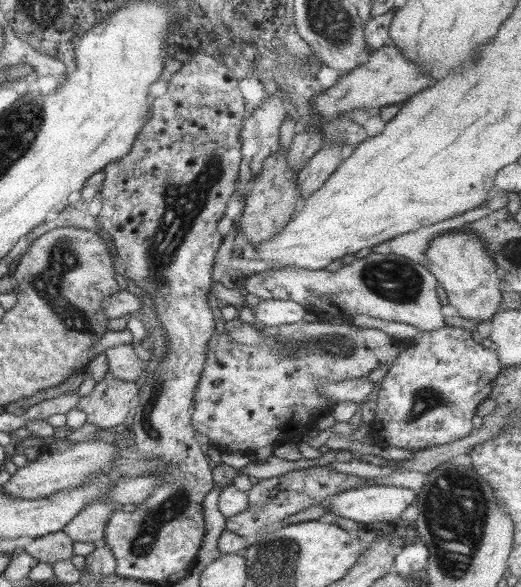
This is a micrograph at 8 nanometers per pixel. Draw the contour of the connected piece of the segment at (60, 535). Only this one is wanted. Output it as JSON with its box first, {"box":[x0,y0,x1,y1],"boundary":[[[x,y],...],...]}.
{"box":[24,531,72,564],"boundary":[[[63,531],[49,533],[29,543],[24,551],[39,562],[52,564],[72,556],[72,543]]]}

